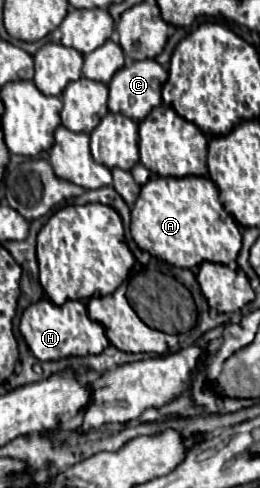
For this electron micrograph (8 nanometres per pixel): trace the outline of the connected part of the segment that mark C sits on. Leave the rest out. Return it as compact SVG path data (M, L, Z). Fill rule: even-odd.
M155 59L133 61L131 65L119 69L107 85L109 87L109 111L121 113L135 121L143 121L153 107L161 105L161 87L165 81L167 81L167 71Z

